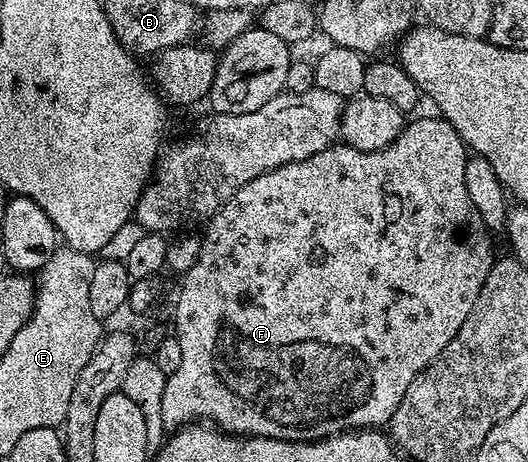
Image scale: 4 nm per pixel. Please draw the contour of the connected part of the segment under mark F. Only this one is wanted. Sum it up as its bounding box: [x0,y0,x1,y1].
[162,116,496,442]

